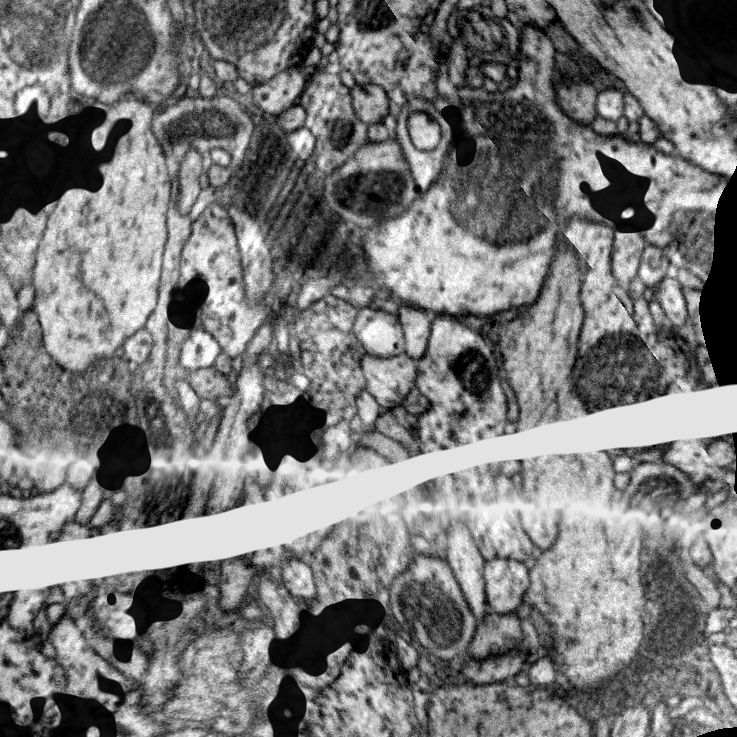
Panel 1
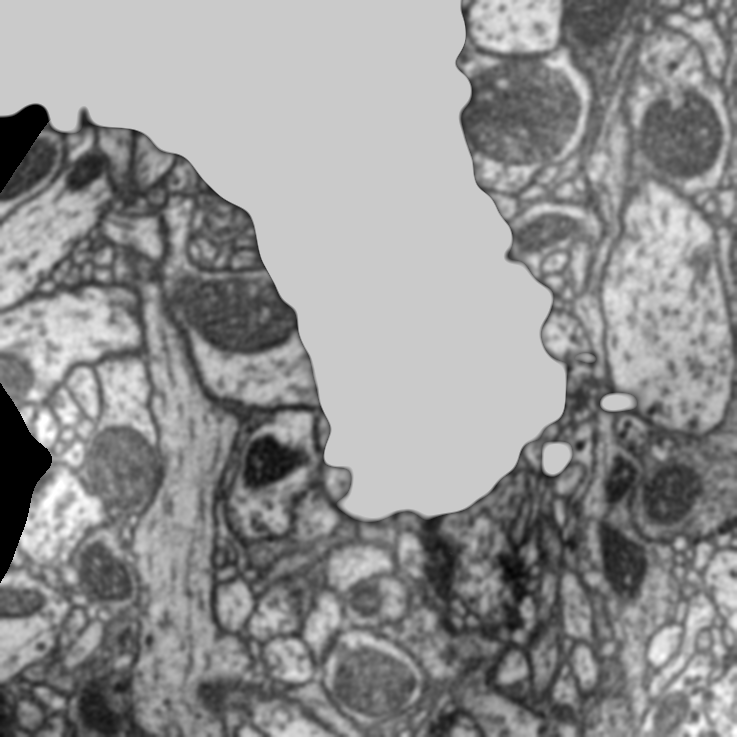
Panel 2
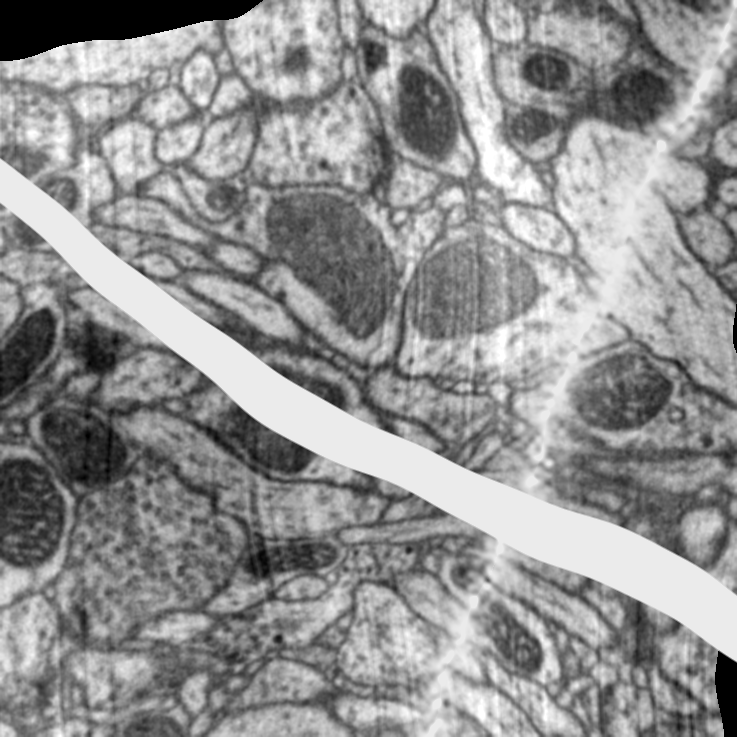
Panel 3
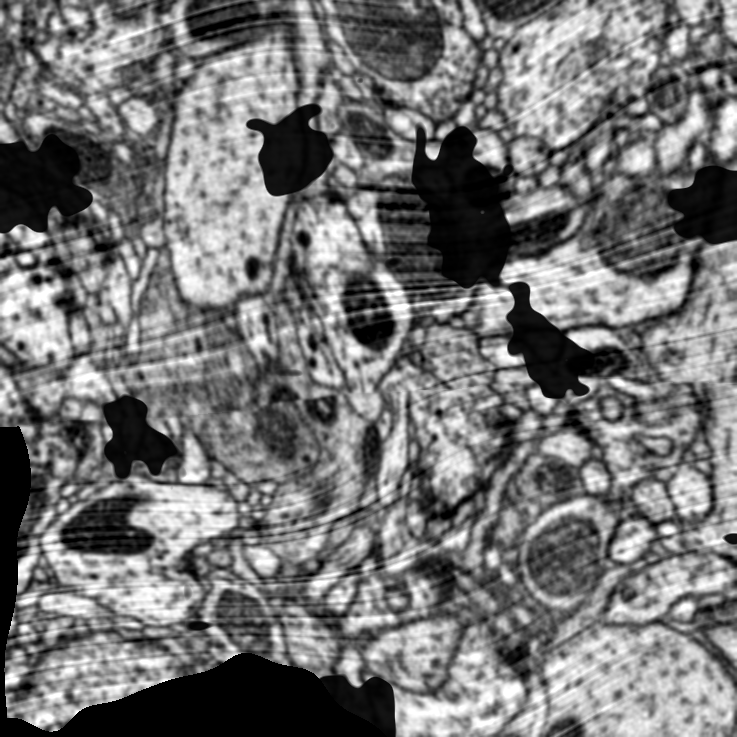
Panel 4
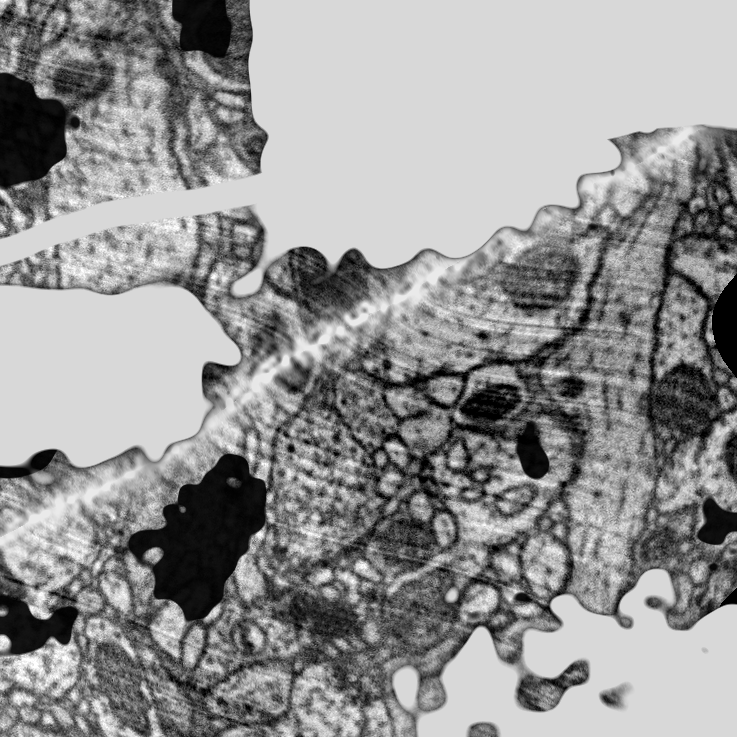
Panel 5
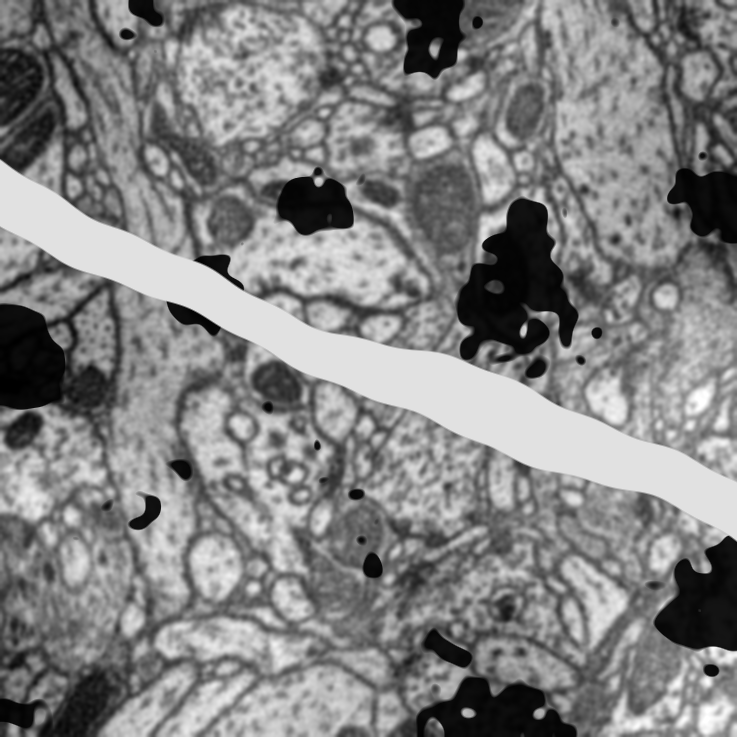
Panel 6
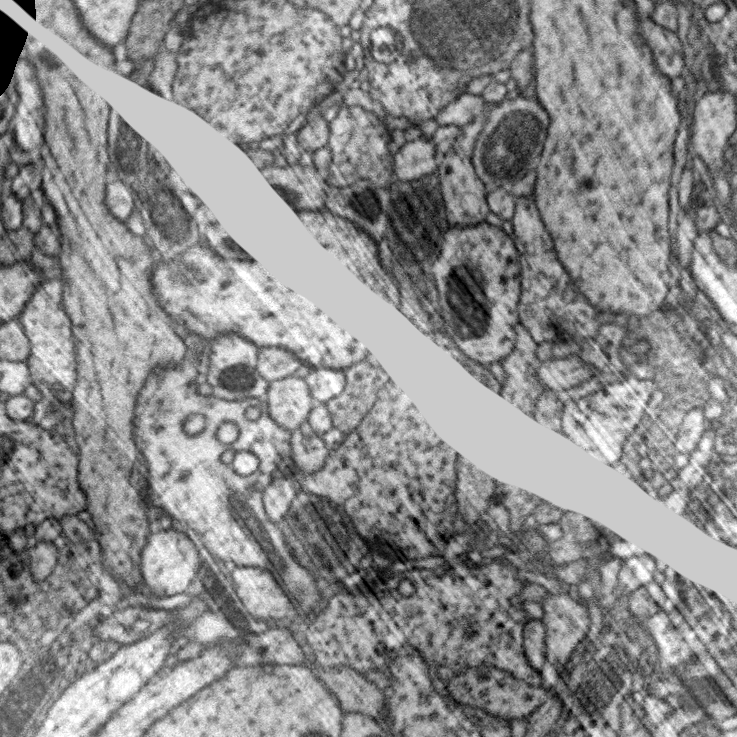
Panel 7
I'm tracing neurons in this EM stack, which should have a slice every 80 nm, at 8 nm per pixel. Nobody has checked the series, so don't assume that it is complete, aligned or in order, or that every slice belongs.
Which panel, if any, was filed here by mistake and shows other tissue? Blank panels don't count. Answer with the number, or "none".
3

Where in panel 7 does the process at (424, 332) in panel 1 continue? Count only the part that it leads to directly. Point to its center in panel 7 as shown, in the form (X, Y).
(275, 364)

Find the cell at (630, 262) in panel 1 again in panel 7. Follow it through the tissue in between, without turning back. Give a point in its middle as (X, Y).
(13, 344)

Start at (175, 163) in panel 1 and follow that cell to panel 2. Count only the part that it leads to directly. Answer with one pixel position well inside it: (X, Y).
(543, 227)

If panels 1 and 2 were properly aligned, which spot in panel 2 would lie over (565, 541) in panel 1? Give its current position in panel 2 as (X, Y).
(209, 617)

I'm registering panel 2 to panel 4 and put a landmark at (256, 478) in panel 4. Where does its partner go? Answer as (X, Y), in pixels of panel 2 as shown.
(694, 533)

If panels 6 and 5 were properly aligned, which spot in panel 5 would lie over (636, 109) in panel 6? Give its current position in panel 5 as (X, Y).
(79, 191)

